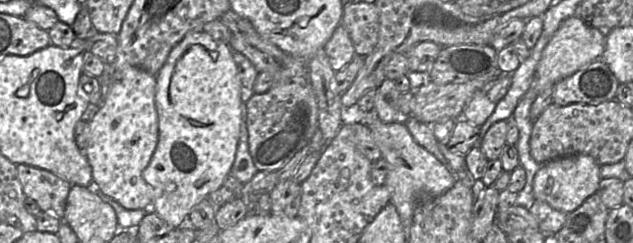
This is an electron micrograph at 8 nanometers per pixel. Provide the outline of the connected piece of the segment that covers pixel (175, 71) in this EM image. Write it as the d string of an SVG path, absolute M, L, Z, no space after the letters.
M207 32L186 35L170 52L156 75L155 103L159 136L143 178L154 191L155 213L172 227L180 227L192 208L208 198L224 182L235 160L241 132L241 93L237 65L229 44L216 41Z

